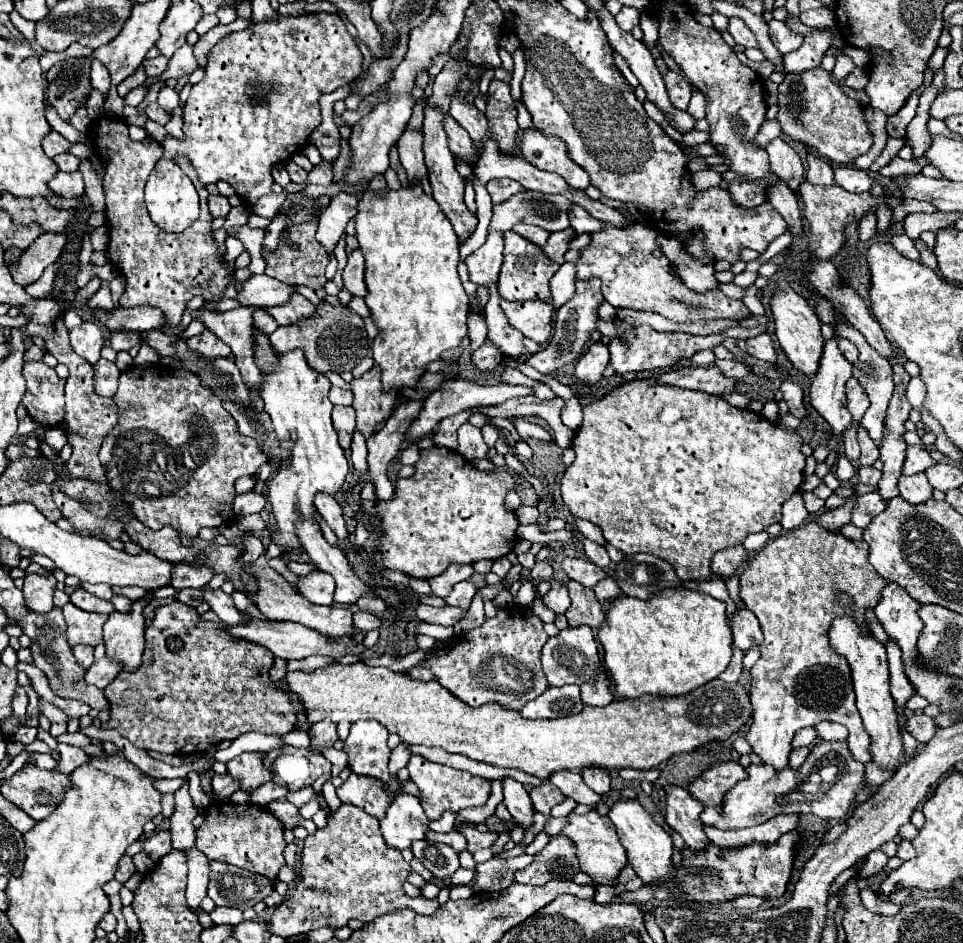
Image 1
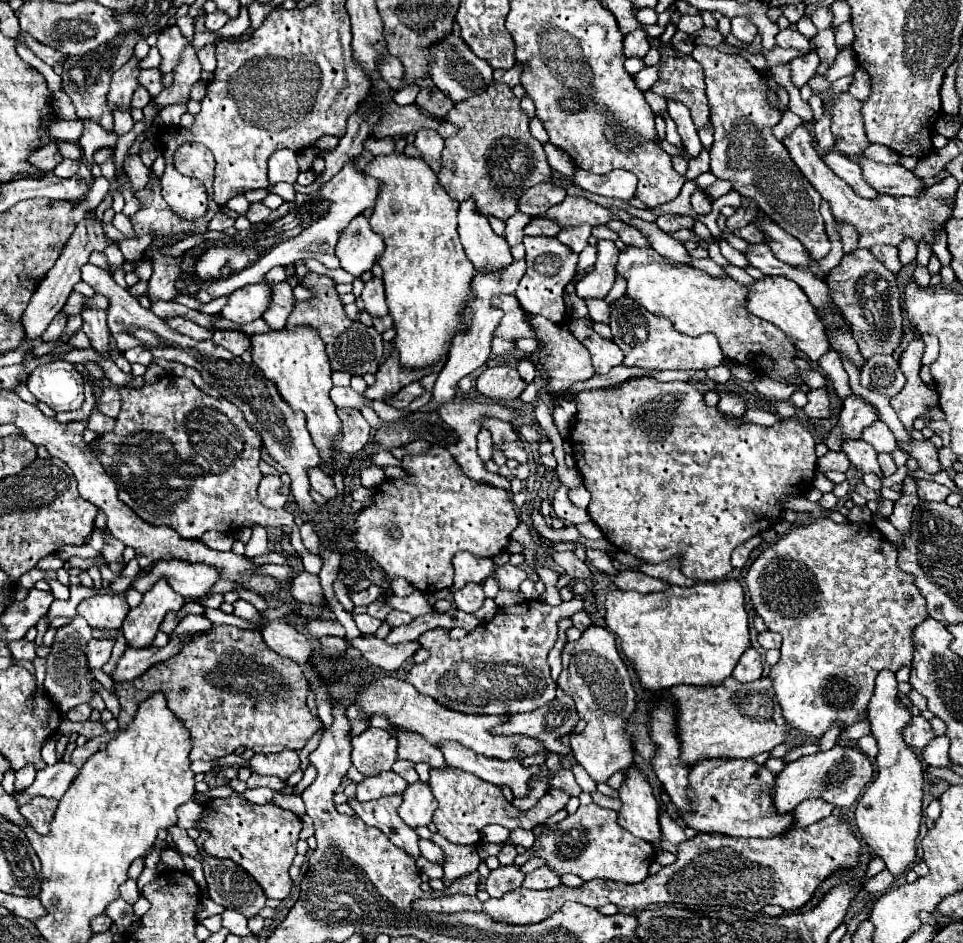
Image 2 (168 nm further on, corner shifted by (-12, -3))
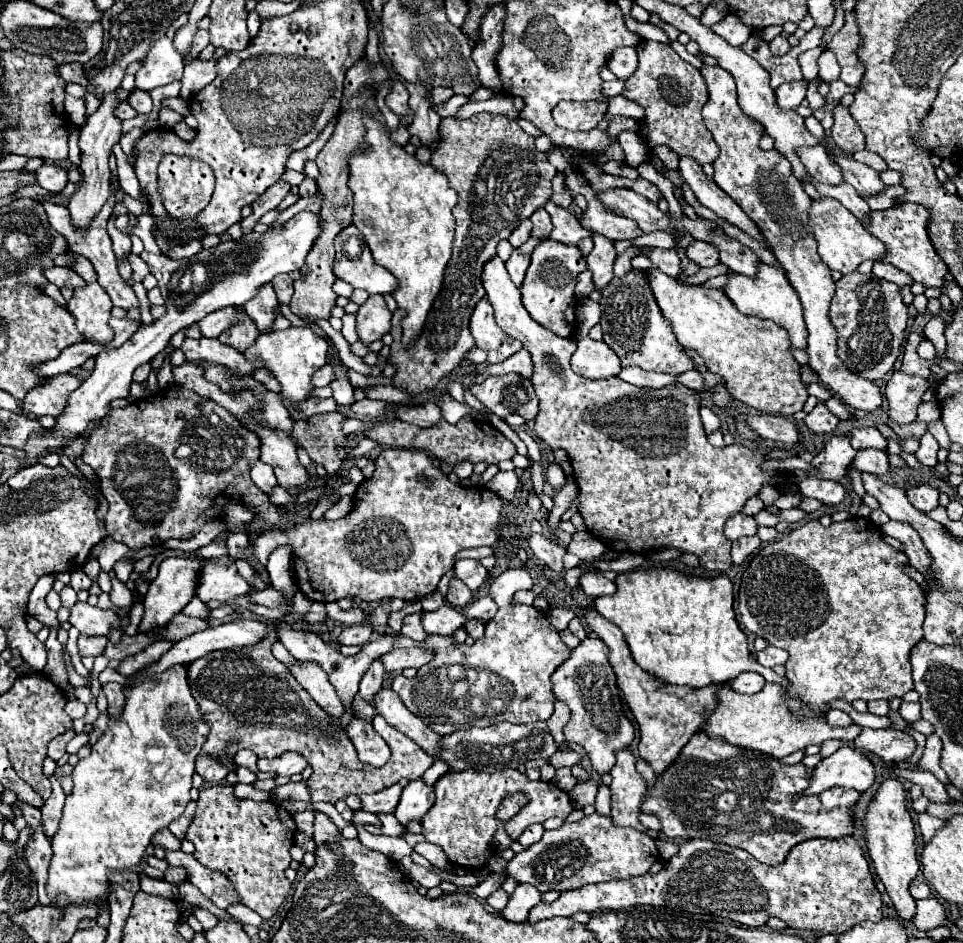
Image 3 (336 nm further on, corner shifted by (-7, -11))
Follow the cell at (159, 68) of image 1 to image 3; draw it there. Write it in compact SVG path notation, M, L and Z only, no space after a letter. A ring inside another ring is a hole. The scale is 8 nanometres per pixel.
M135 88L135 90L131 92L131 96L129 96L129 104L137 110L137 114L149 114L151 108L153 108L153 102L151 102L149 92L139 90L139 88Z

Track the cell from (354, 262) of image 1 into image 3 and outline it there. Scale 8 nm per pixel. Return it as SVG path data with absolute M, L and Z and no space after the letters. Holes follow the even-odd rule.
M369 296L369 300L357 312L357 334L359 340L369 346L375 340L381 340L383 334L391 330L391 312L383 296Z

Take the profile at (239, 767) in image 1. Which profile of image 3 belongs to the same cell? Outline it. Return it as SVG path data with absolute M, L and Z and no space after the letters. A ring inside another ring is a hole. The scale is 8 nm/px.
M285 752L273 760L259 760L257 764L259 764L259 772L277 772L279 776L301 774L309 766L305 758L301 758L301 754L295 752Z

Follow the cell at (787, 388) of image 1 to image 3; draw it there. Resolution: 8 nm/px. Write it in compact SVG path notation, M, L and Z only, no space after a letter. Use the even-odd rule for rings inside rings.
M817 402L817 406L813 408L813 412L807 414L805 418L805 426L817 434L827 434L833 432L833 428L839 424L839 418L829 412L829 408L823 402Z

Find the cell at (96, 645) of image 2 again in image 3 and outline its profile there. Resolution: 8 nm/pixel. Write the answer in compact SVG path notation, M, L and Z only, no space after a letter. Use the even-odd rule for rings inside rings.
M79 636L77 640L77 646L79 646L79 654L81 656L99 656L105 646L107 646L107 636L101 636L101 638L89 638L89 636Z

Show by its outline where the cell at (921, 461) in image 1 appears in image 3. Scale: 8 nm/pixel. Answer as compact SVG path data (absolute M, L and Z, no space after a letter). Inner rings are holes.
M925 432L923 438L921 438L921 446L919 446L919 450L915 452L917 460L919 460L921 464L925 464L925 466L935 466L935 464L937 464L937 452L939 452L937 440L935 440L929 432Z

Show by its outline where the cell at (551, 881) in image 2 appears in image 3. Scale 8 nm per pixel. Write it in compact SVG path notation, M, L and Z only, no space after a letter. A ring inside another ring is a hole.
M519 884L515 892L509 896L507 908L503 910L503 918L509 922L525 922L529 910L541 902L541 894L531 884Z

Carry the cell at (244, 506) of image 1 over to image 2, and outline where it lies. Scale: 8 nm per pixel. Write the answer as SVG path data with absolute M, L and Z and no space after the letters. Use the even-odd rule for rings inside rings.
M264 476L258 486L258 498L266 508L284 508L290 496L290 486L284 486L278 476Z

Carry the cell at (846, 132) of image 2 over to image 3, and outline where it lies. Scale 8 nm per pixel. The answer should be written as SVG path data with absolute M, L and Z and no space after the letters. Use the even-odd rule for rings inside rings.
M837 104L833 110L833 128L831 128L831 136L835 140L835 144L845 152L845 154L853 154L857 150L865 148L865 136L859 130L857 122L851 118L849 110L843 104Z

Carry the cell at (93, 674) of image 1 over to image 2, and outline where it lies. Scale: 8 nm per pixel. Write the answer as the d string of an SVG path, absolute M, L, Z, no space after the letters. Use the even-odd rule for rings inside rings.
M190 632L180 634L180 636L172 636L170 642L164 648L156 648L156 646L142 648L142 650L138 650L138 648L126 648L126 652L122 654L122 658L118 658L118 662L116 662L116 670L110 674L112 680L114 682L128 682L128 680L138 678L150 666L154 666L158 662L164 662L170 656L174 656L180 650L180 644L184 640L188 640L190 636L192 636Z

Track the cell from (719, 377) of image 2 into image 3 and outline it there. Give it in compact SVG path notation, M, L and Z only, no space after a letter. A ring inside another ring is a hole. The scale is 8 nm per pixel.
M697 370L679 374L677 380L679 380L679 384L683 384L683 386L687 386L687 388L691 388L691 390L699 390L699 388L703 386L703 378L701 378L701 374L699 374Z

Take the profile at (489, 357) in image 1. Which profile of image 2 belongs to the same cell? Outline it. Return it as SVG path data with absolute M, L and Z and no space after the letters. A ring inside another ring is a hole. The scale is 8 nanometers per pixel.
M490 366L476 378L476 390L498 402L510 402L512 398L518 398L524 388L526 382L512 366Z

